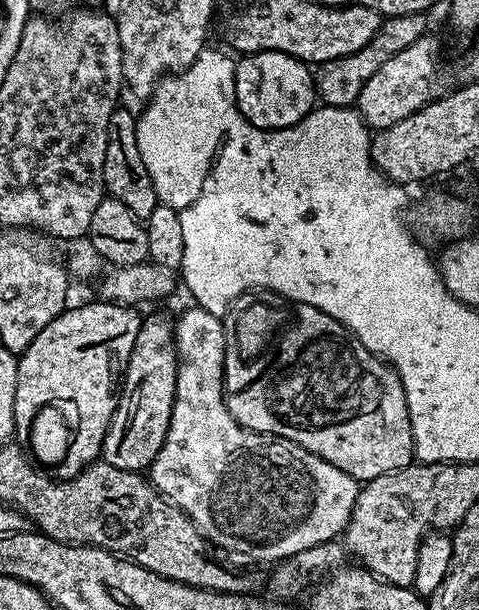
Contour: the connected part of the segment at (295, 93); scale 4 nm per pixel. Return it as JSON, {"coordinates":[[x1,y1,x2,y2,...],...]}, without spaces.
{"coordinates":[[259,50,257,54,250,54,241,57,236,62,236,107,242,112,242,116,250,123,263,130,281,130,287,126,298,124,313,110,314,108,314,74,311,69,300,59,284,54,280,50]]}

